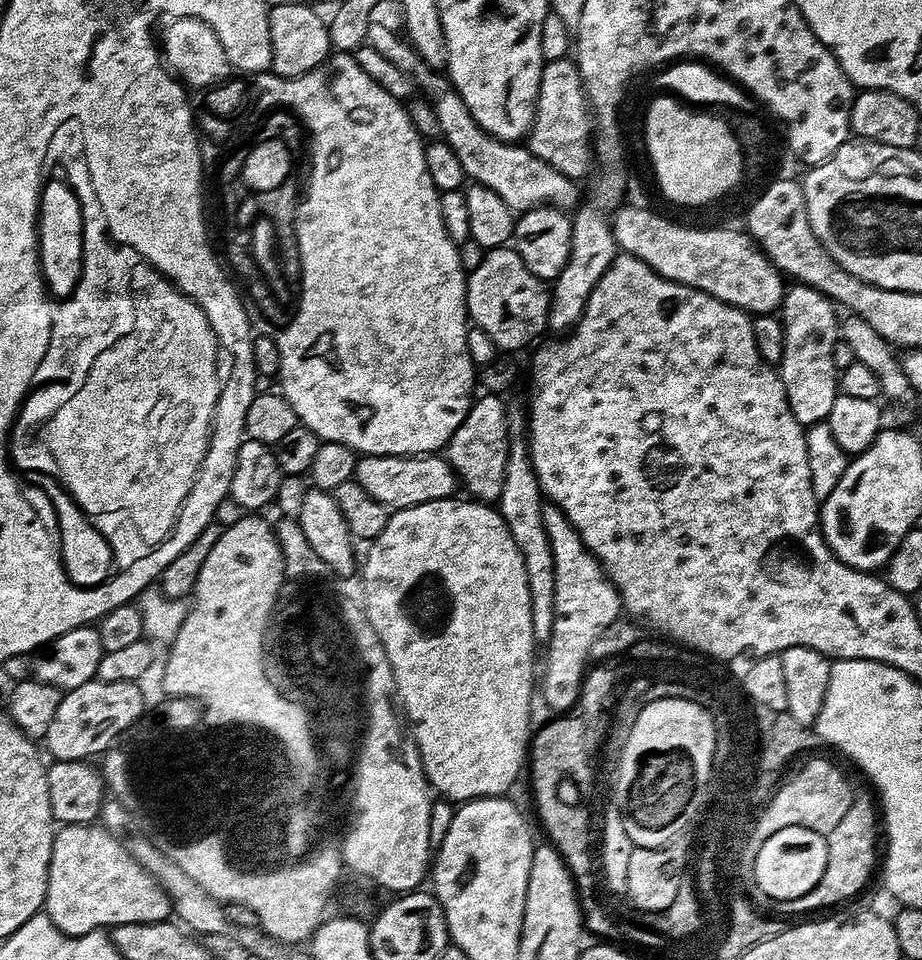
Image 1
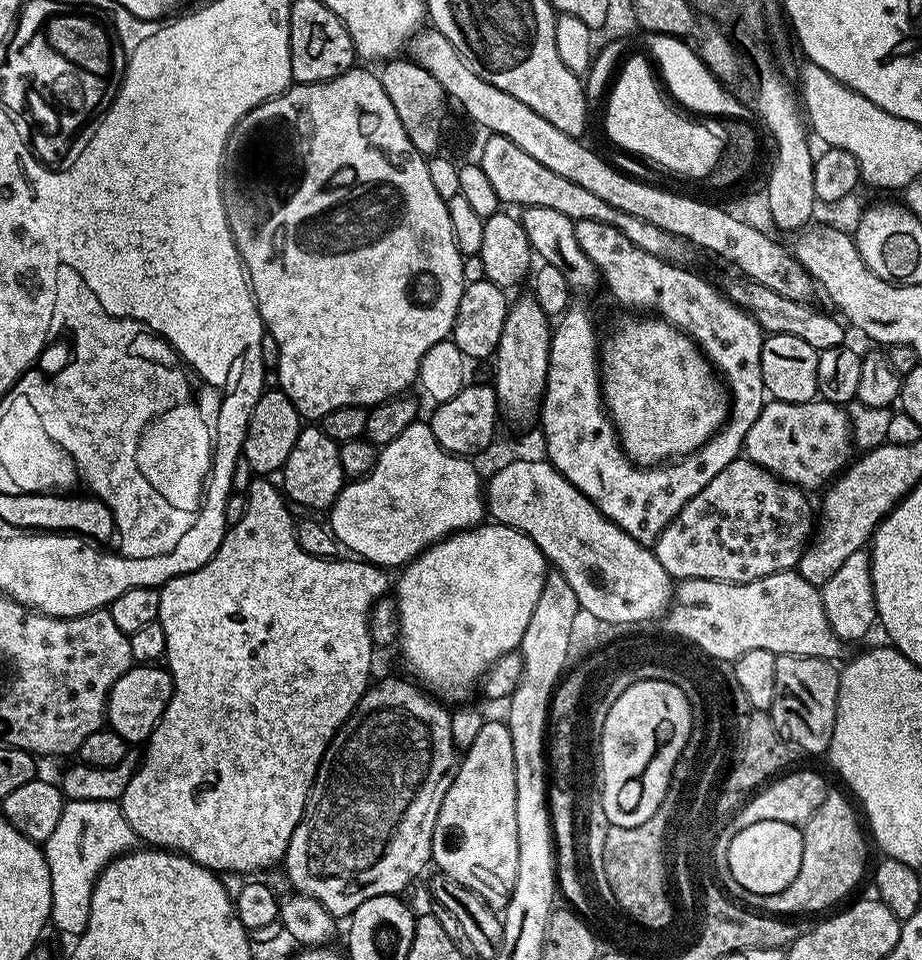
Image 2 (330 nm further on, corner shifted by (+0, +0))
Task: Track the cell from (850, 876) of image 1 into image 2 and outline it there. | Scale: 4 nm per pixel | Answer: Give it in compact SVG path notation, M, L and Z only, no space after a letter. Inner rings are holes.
M832 790L825 791L822 806L818 806L818 810L814 810L812 817L802 826L802 866L794 882L790 882L790 886L778 894L758 895L756 904L781 908L785 914L820 912L823 908L838 903L847 892L855 890L856 883L863 878L864 867L868 864L869 841L861 817L858 812L856 817L856 812L852 809L853 801L845 796Z

